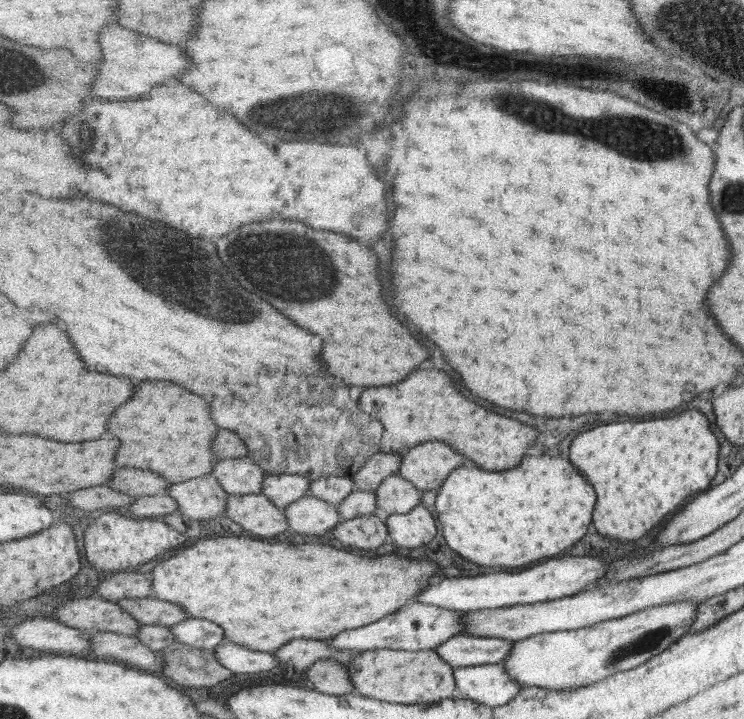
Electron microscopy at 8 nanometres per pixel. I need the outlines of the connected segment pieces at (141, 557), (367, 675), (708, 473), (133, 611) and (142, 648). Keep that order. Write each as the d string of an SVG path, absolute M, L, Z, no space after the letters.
M114 511L100 514L93 526L87 528L84 534L84 549L86 560L96 570L105 575L121 571L133 571L135 567L147 565L151 560L165 556L177 548L182 548L187 536L178 532L162 518L125 517Z
M435 649L420 651L370 650L345 658L355 692L391 703L436 703L459 696L454 666L446 662Z
M687 410L673 418L613 422L587 430L575 438L571 460L581 473L587 472L587 478L599 492L596 530L603 537L639 543L661 522L665 524L689 496L711 486L717 476L719 438L703 412Z
M154 595L149 598L124 598L118 602L141 625L173 627L191 618L179 604Z
M94 632L91 653L95 659L114 660L132 668L160 673L163 670L163 657L137 637L117 633L100 634Z

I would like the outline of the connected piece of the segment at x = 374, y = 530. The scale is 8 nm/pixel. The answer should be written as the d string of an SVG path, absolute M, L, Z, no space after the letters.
M382 514L361 515L354 519L341 520L334 530L334 536L345 545L364 550L375 550L385 544L389 534L387 523Z

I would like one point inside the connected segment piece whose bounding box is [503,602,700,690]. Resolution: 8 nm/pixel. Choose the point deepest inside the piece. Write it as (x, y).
(560, 660)

